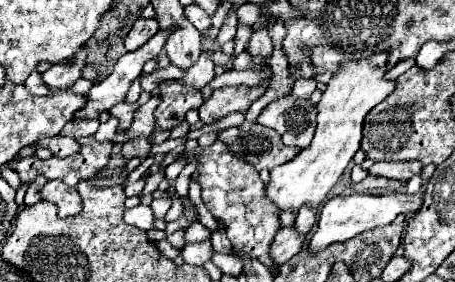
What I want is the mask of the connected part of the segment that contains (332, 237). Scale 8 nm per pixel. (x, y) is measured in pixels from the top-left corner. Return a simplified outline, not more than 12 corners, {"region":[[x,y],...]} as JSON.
{"region":[[349,195],[323,205],[309,251],[385,227],[415,195]]}

